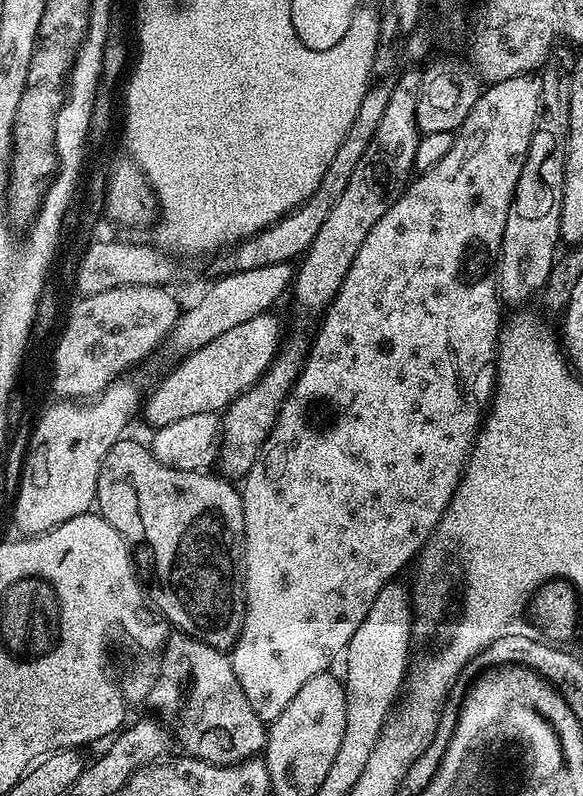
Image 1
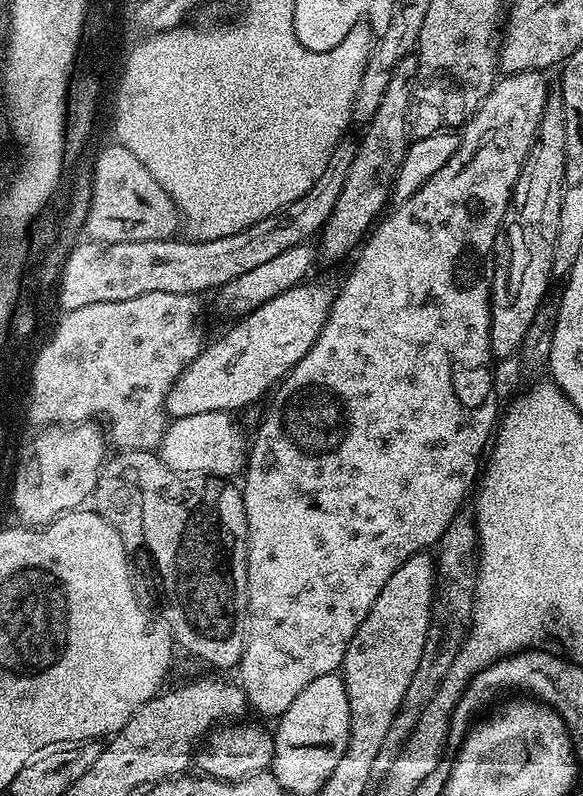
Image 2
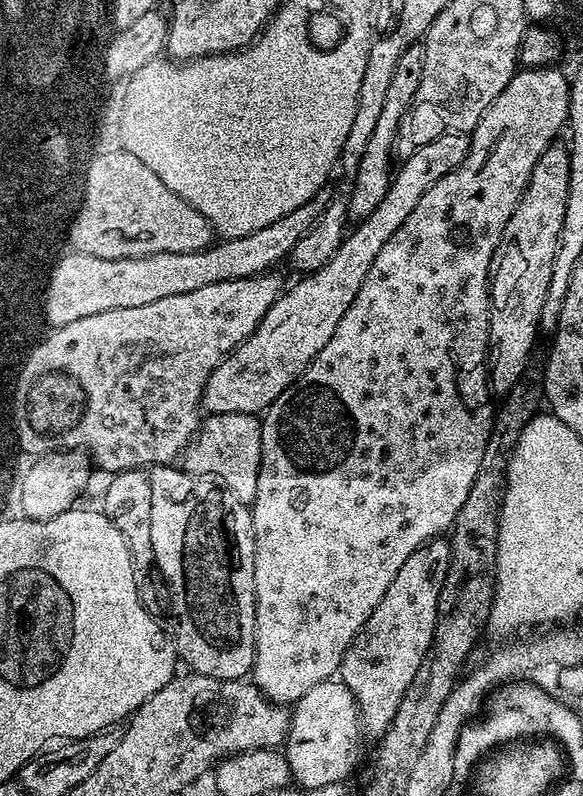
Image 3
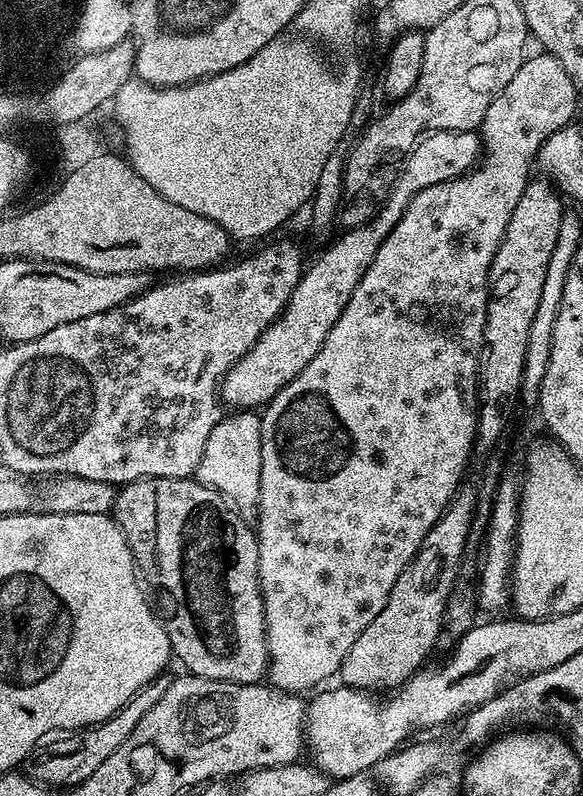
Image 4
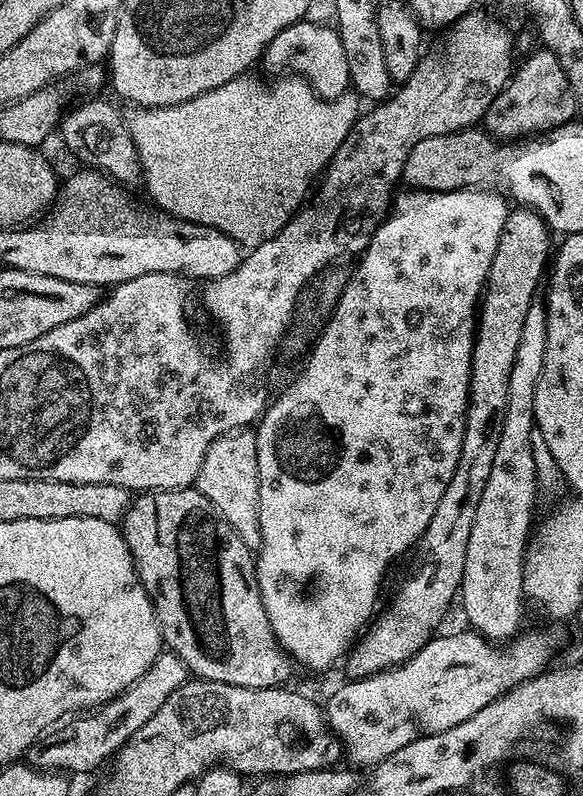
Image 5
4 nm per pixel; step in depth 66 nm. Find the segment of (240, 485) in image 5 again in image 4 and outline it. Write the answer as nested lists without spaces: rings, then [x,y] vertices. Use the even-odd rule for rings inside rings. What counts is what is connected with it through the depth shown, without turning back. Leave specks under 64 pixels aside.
[[[236,410],[233,416],[225,415],[210,430],[202,458],[194,473],[195,479],[207,488],[221,492],[241,517],[257,515],[260,507],[260,483],[262,482],[262,430],[260,416],[252,410]]]

